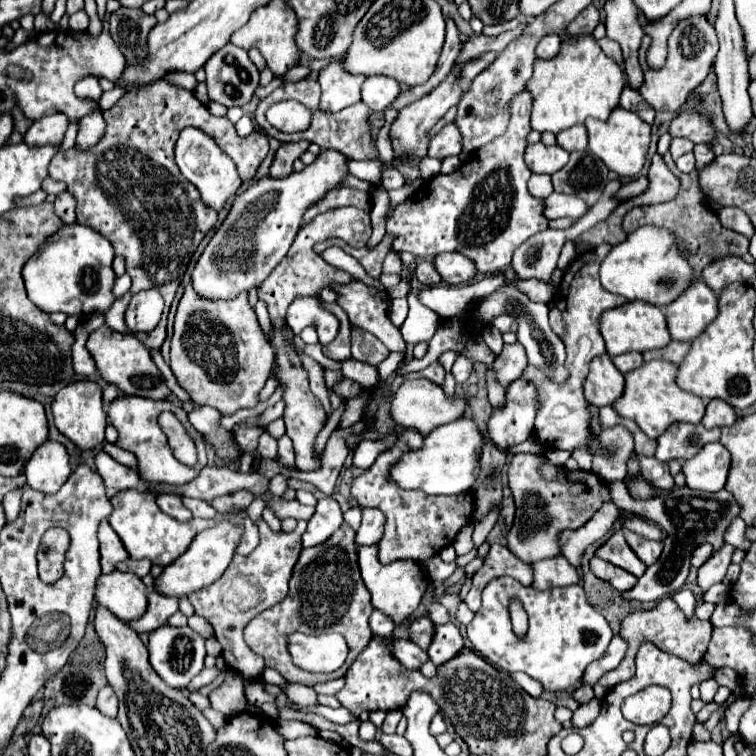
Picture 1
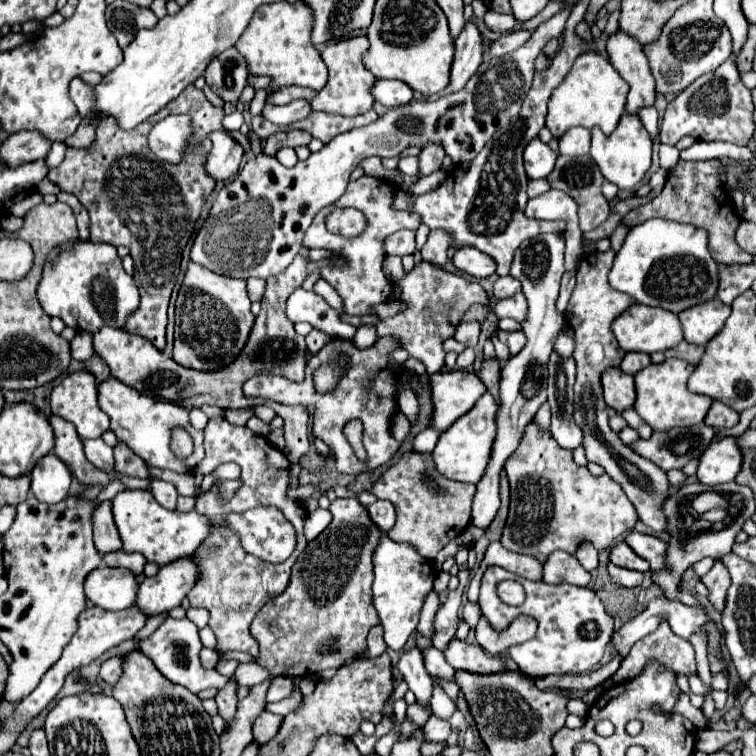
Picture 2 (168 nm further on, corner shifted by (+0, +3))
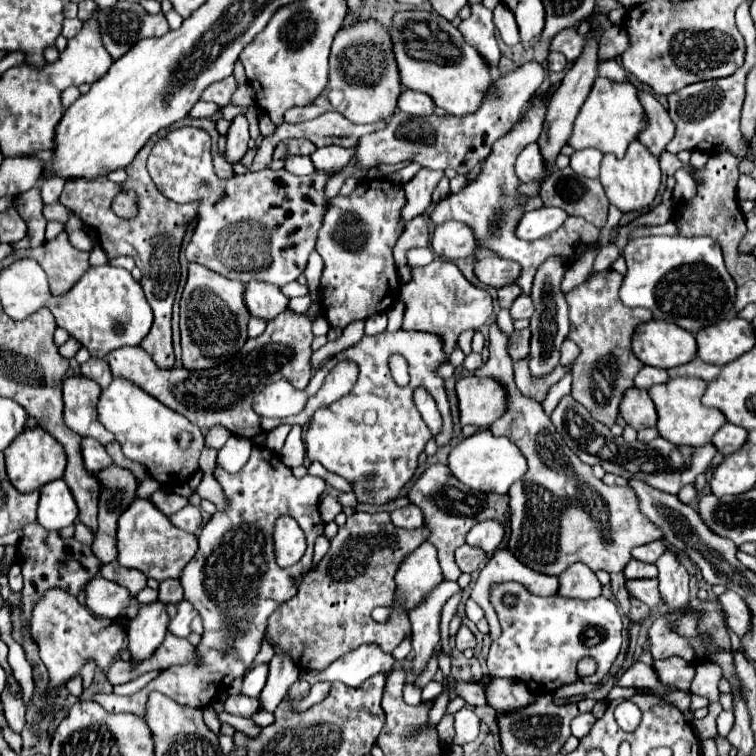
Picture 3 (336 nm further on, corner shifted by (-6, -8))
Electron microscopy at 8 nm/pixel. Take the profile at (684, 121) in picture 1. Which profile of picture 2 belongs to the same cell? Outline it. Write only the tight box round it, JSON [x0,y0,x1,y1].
[659,56,753,146]

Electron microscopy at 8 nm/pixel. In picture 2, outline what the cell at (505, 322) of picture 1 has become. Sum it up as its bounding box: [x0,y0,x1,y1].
[495,292,527,320]

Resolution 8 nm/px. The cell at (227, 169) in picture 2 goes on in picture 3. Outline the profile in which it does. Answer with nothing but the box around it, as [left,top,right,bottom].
[225,115,249,165]

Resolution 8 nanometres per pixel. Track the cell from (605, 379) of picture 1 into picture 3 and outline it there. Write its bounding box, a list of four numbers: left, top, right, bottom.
[619,387,657,431]

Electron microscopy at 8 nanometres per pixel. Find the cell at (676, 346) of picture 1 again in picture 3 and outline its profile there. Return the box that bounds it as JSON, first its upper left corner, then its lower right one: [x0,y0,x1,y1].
[675,357,721,383]

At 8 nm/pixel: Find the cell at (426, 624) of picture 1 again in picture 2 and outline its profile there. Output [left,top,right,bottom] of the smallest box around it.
[431,572,467,650]

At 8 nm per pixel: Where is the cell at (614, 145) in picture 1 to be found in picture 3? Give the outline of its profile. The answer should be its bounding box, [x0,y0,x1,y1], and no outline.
[601,139,661,211]

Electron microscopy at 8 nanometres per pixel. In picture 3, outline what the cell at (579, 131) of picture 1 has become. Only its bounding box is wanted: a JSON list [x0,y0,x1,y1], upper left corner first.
[571,149,603,177]

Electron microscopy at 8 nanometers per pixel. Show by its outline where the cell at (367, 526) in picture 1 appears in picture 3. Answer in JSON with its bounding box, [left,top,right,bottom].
[389,505,423,529]

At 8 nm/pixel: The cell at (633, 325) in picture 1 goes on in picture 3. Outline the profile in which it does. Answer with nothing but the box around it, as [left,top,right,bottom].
[631,319,697,369]

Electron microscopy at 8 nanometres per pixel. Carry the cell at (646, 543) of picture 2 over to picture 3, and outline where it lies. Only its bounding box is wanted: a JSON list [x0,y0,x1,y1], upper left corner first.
[633,541,665,563]

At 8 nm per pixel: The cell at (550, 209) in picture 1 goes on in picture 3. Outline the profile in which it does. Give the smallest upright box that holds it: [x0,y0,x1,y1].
[517,207,567,241]

